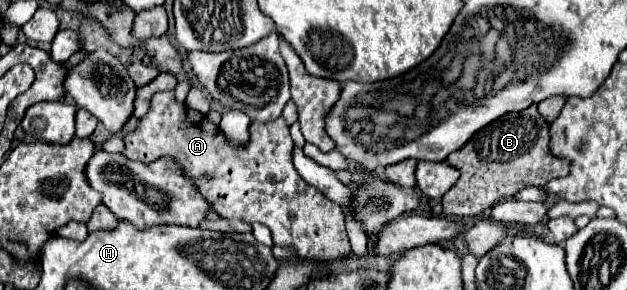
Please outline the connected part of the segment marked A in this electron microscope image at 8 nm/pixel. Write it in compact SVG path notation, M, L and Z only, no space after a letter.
M159 92L151 100L151 110L141 118L139 126L125 136L125 156L131 160L141 162L153 162L161 156L173 156L189 174L203 196L213 204L213 210L227 218L227 220L243 220L243 222L261 222L271 230L273 242L283 248L293 248L297 252L299 260L313 260L313 262L333 262L343 260L351 248L349 248L349 236L345 230L345 216L343 210L329 198L325 198L317 188L309 186L293 168L291 162L291 150L293 140L289 136L289 126L283 118L277 122L261 124L253 122L249 126L251 140L243 148L233 148L225 136L215 128L205 114L189 108L187 104L179 104L173 96L173 92Z

